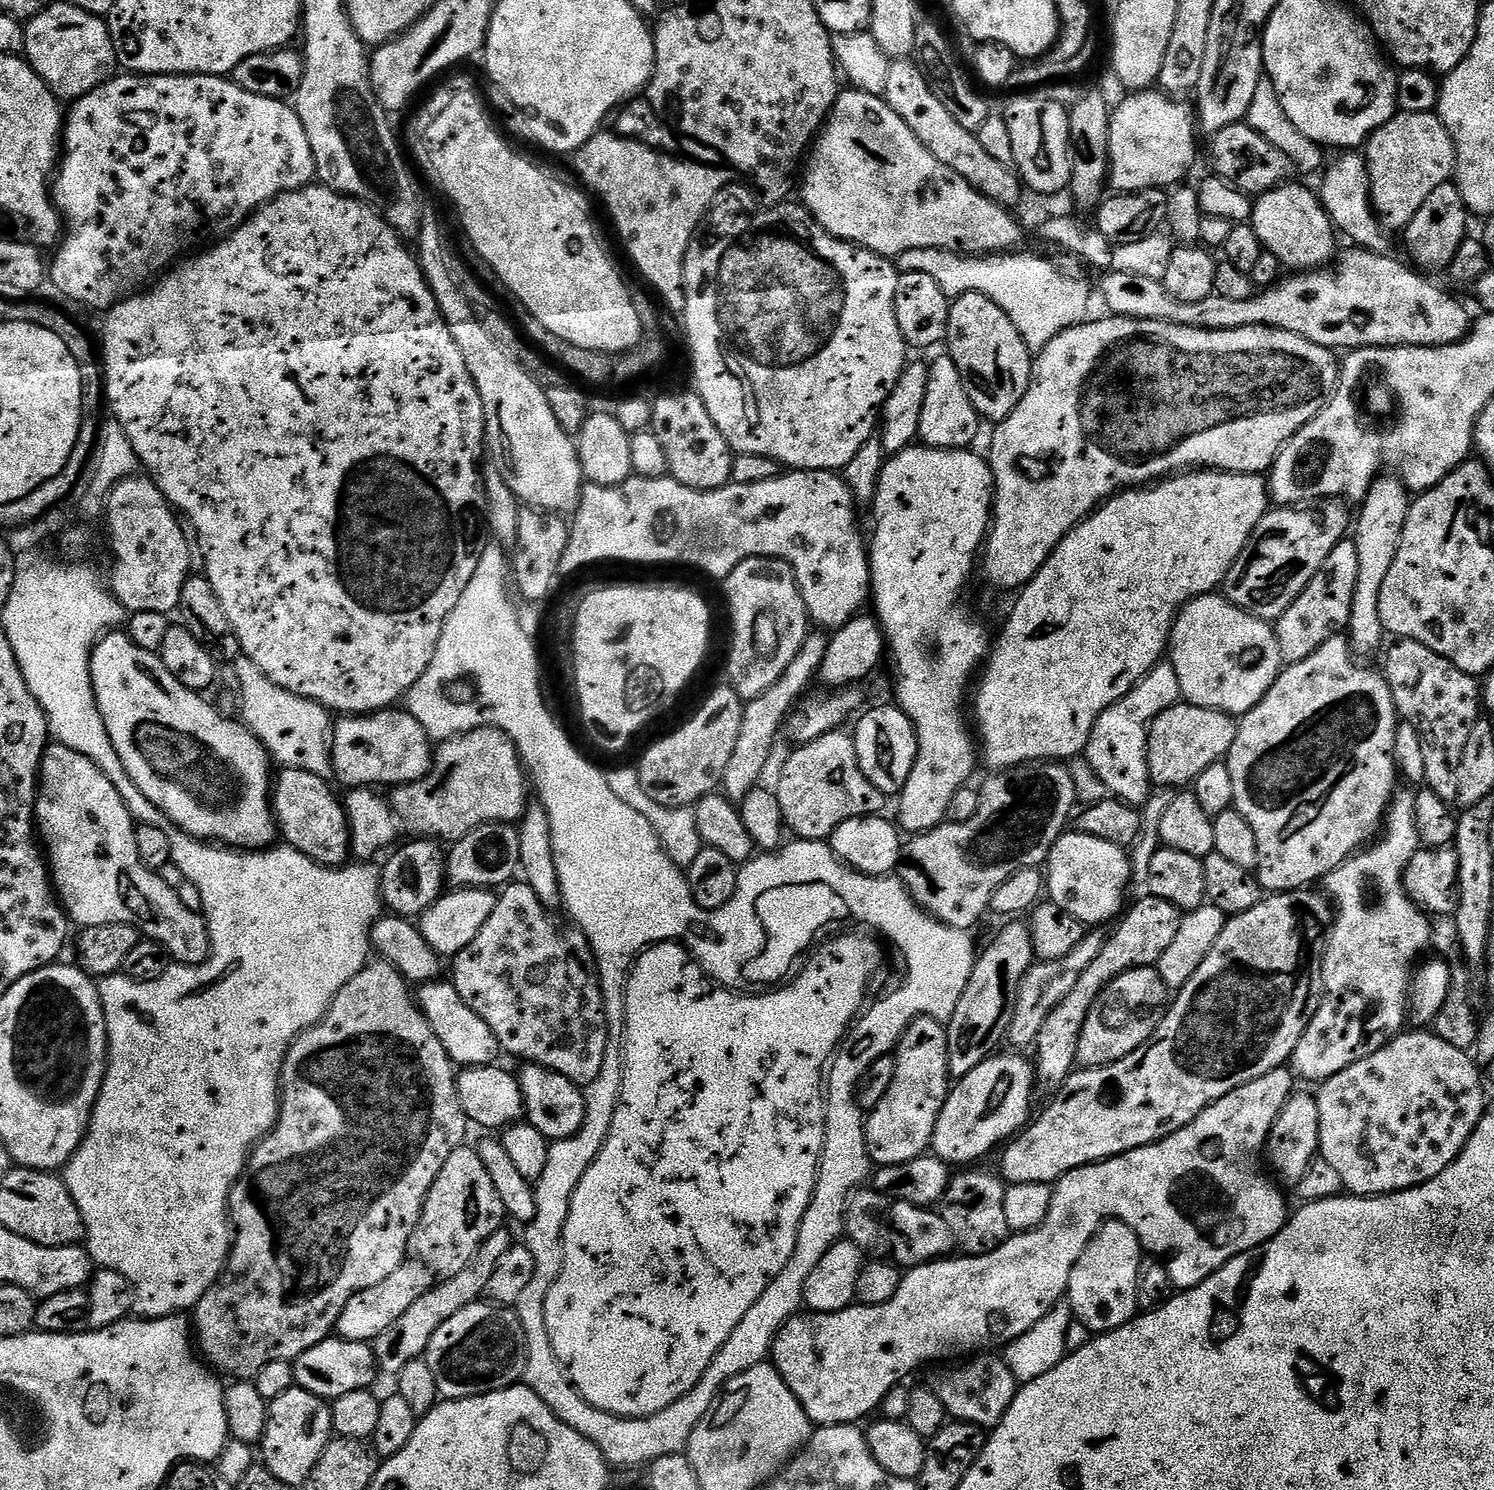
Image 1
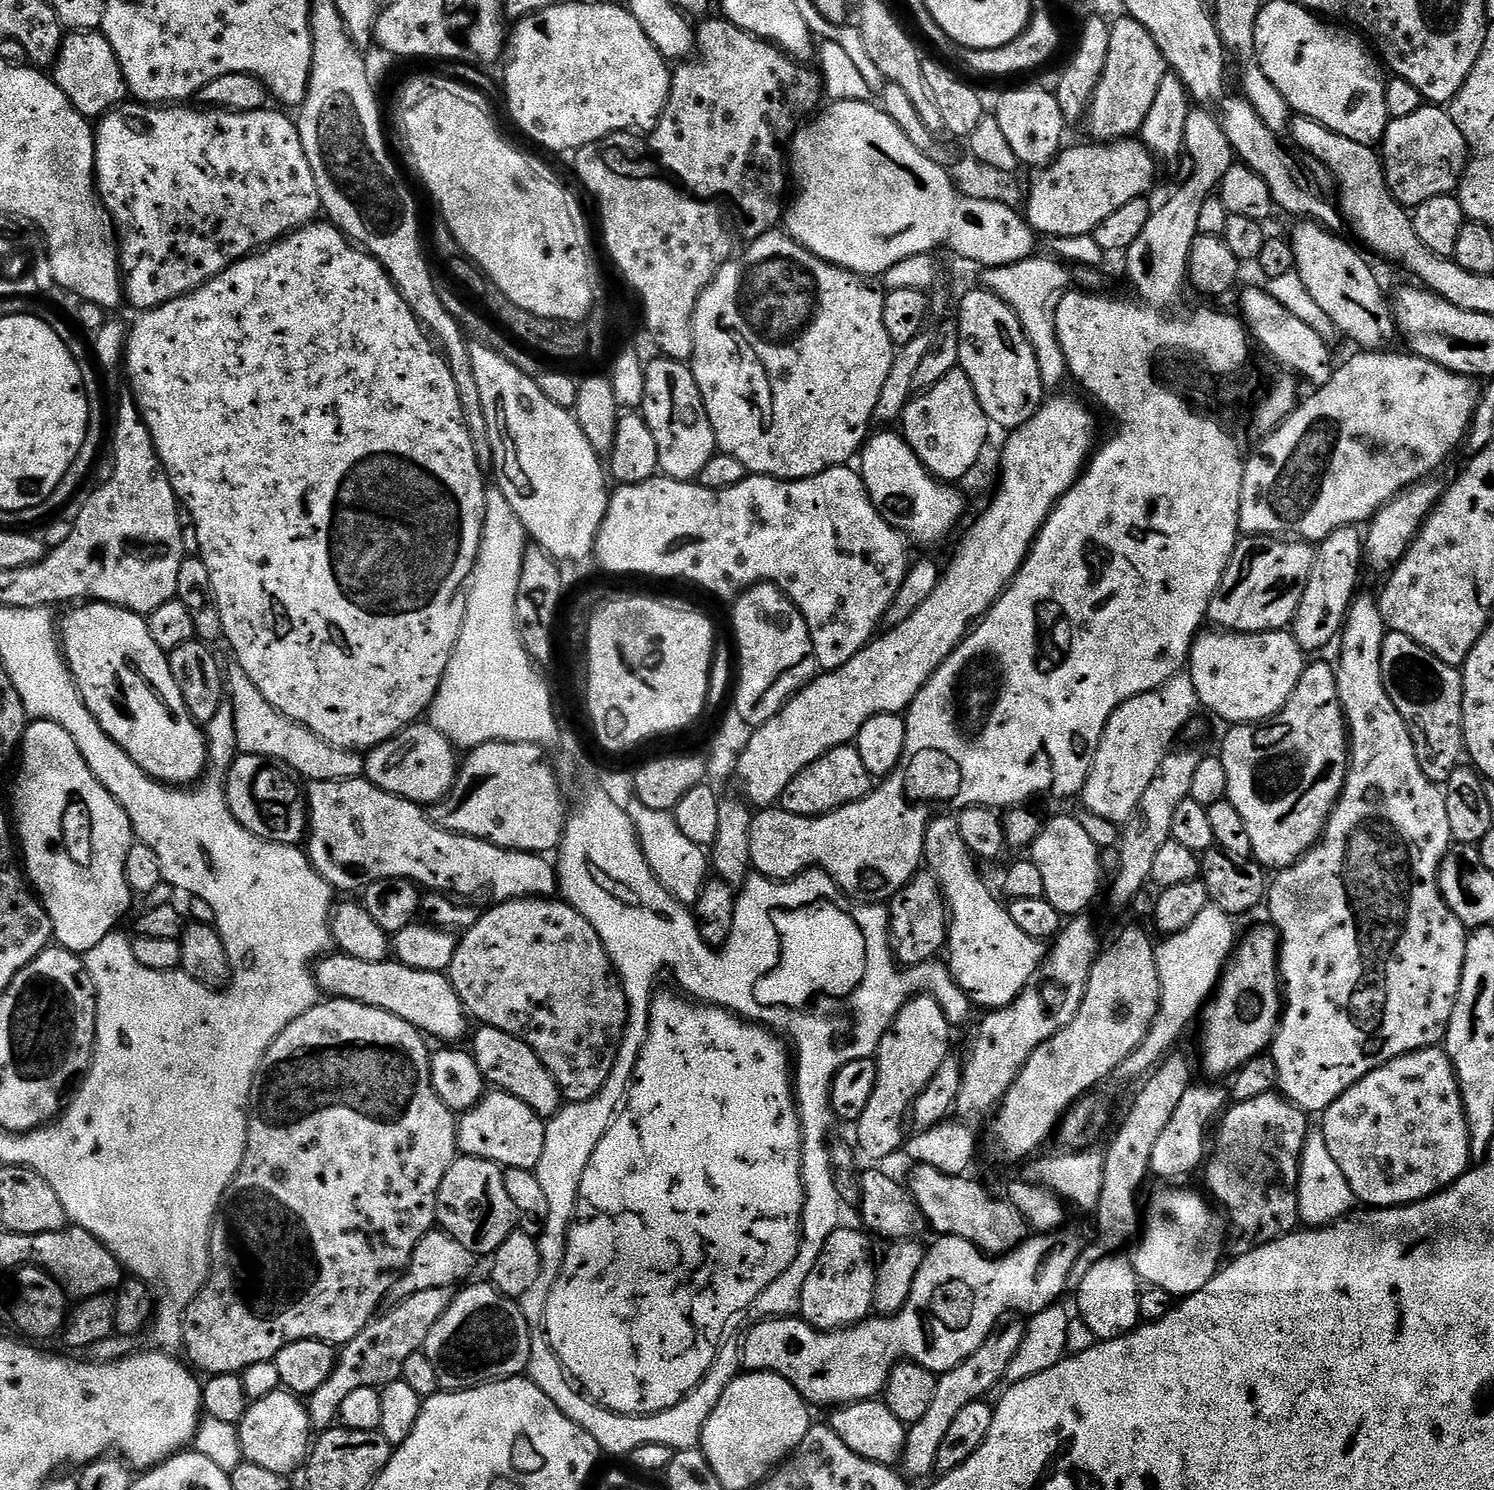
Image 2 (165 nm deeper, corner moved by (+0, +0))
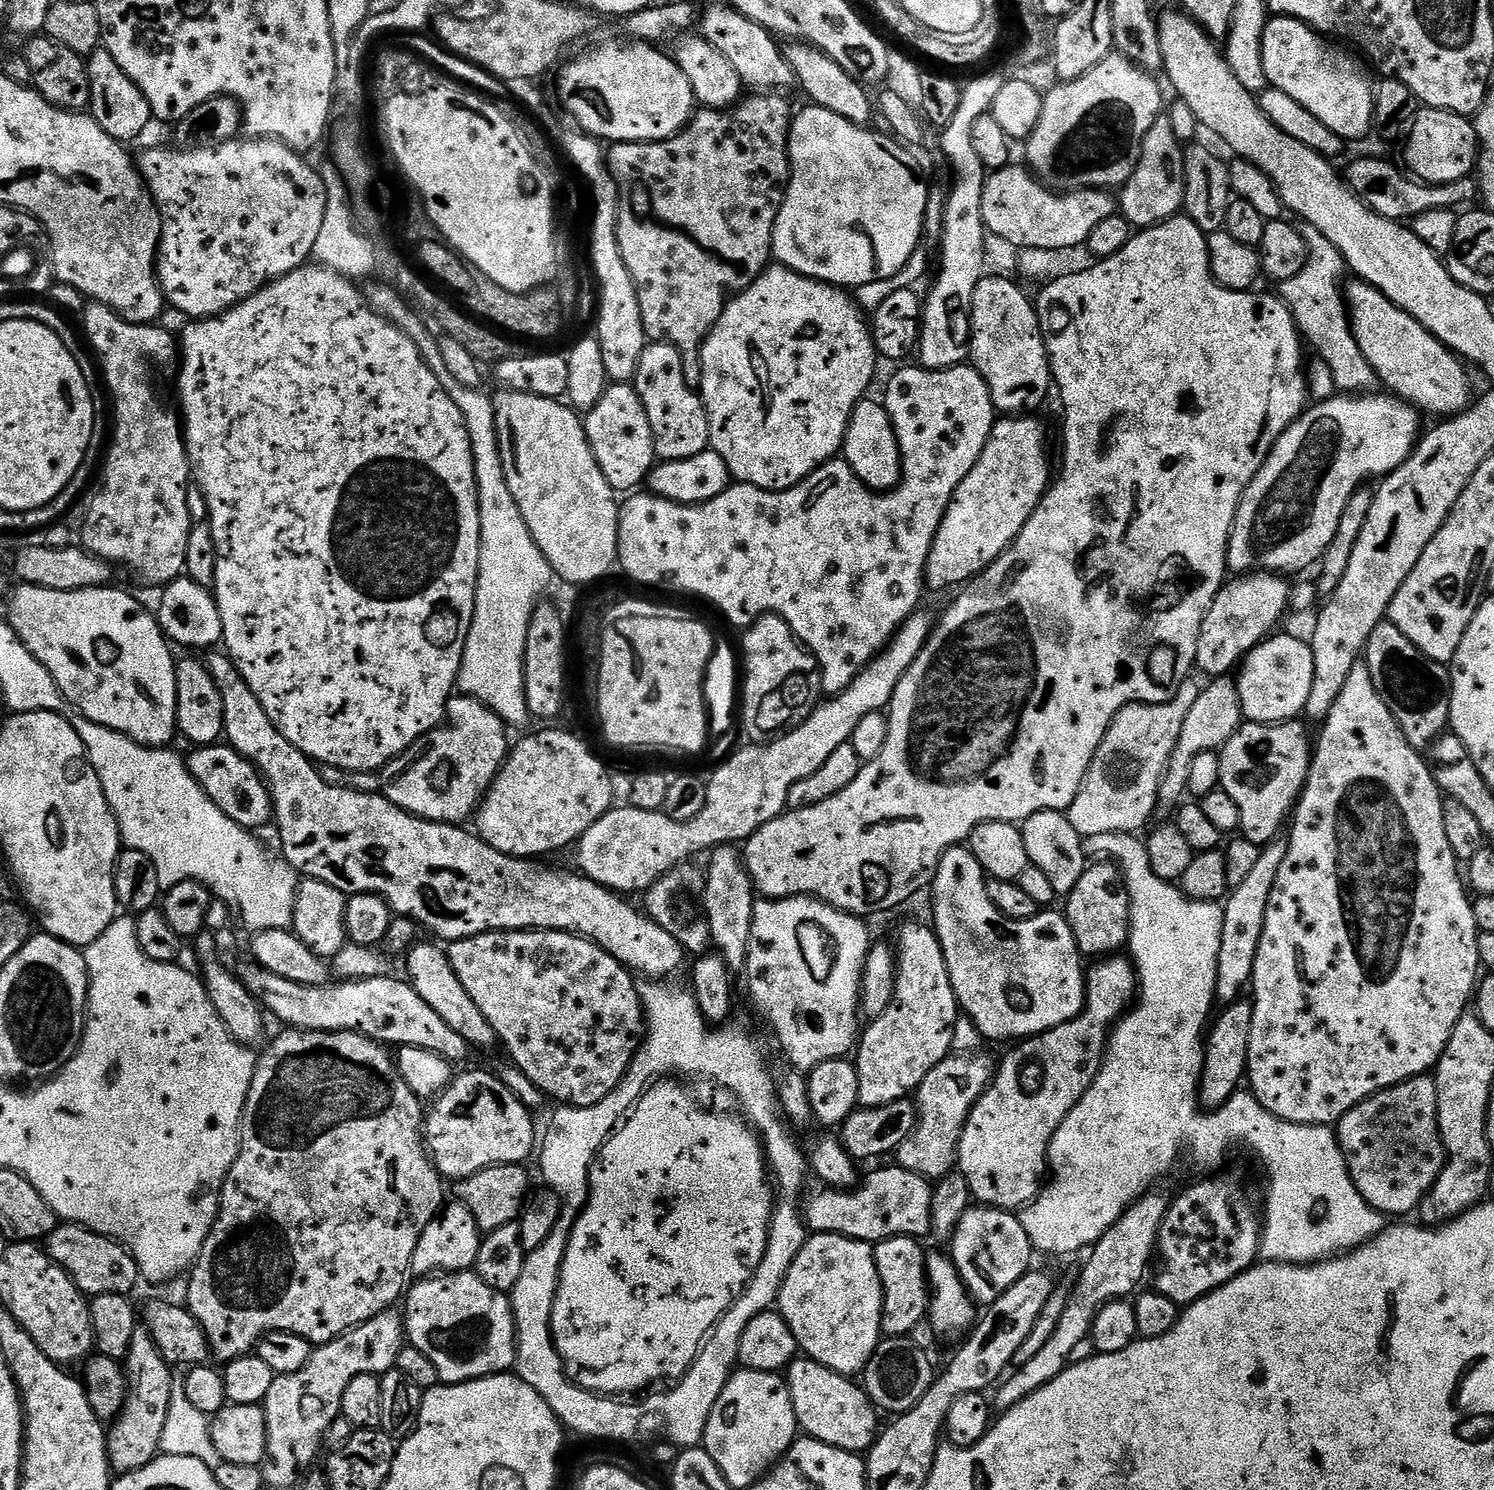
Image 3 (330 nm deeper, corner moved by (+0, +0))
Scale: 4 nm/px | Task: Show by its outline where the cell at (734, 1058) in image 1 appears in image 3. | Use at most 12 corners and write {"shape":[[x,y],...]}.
{"shape":[[653,1084],[552,1311],[575,1384],[685,1376],[766,1254],[739,1115]]}

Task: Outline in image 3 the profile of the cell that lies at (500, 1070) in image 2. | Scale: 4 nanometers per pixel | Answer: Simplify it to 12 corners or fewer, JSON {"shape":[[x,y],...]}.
{"shape":[[417,943],[407,979],[473,1049],[497,1047],[443,947]]}

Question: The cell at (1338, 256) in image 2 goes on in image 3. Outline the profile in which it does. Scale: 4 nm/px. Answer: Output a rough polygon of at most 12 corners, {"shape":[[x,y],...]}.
{"shape":[[1359,278],[1346,299],[1377,381],[1421,413],[1473,403],[1461,357]]}

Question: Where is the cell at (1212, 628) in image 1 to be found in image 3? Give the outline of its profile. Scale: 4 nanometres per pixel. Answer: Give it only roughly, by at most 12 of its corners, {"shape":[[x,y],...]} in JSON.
{"shape":[[1269,636],[1235,677],[1244,720],[1297,719],[1314,686],[1307,639]]}

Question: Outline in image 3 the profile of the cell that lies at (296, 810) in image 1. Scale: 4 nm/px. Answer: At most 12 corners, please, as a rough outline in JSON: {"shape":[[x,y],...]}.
{"shape":[[217,742],[186,772],[222,814],[256,830],[274,816],[263,776]]}

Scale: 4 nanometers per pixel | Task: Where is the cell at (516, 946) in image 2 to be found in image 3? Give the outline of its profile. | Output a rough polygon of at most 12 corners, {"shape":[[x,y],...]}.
{"shape":[[569,932],[448,961],[549,1101],[602,1102],[646,1035],[633,973]]}

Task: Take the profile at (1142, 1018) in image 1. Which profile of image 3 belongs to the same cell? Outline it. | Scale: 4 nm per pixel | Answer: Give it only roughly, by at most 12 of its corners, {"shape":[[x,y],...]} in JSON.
{"shape":[[1136,966],[1087,969],[1081,1012],[1017,1043],[958,1170],[981,1205],[1039,1196],[1048,1143],[1095,1082]]}

